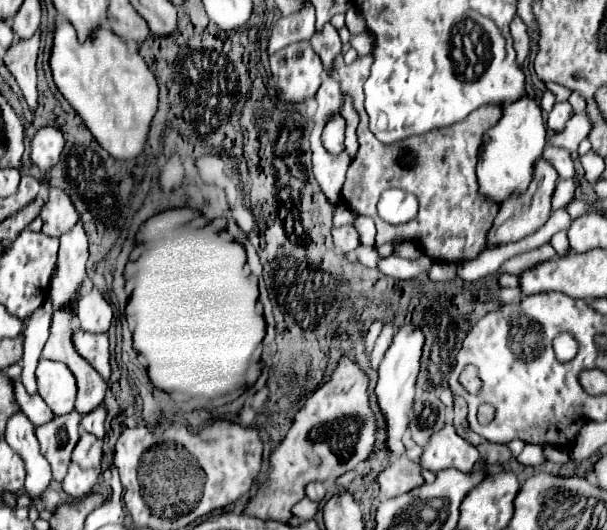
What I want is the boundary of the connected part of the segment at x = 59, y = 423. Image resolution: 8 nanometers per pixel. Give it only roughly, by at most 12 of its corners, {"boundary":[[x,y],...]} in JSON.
{"boundary":[[81,414],[37,428],[41,454],[63,480],[79,442]]}

